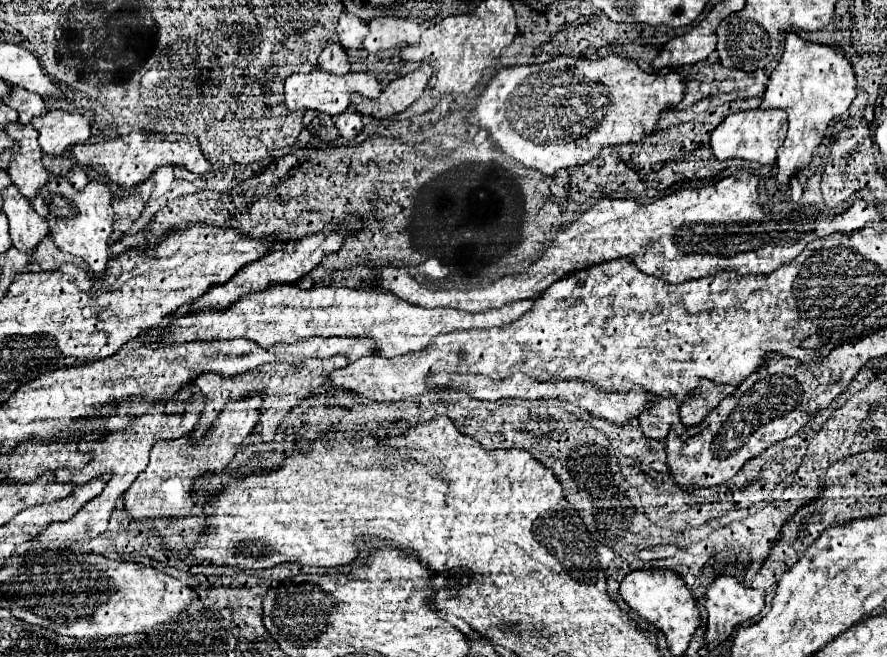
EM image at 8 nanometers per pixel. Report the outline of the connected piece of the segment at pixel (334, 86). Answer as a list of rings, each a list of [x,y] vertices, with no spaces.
[[[314,69],[310,73],[294,73],[286,79],[286,85],[284,85],[284,99],[286,99],[286,107],[290,111],[316,109],[316,111],[322,111],[328,115],[340,115],[342,111],[348,109],[352,93],[360,93],[364,97],[376,99],[382,93],[382,85],[370,73],[346,73],[346,75],[338,77],[338,75],[326,73],[324,69]]]

